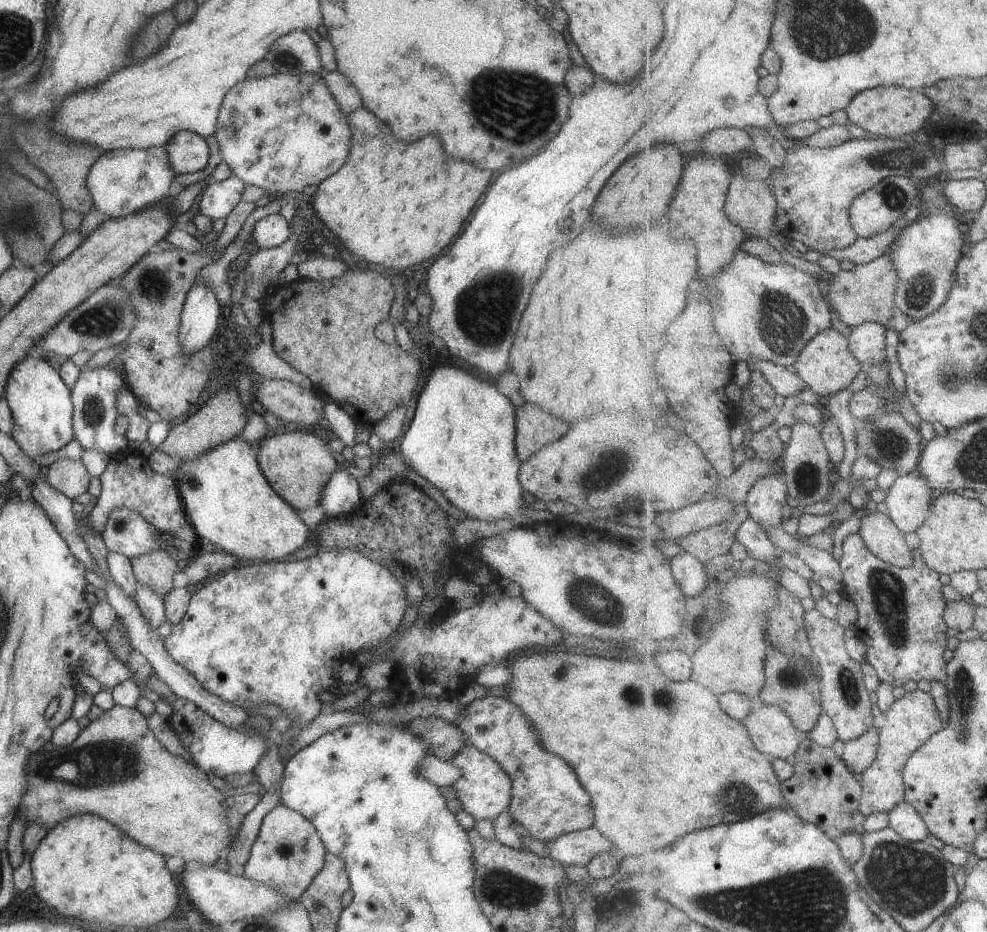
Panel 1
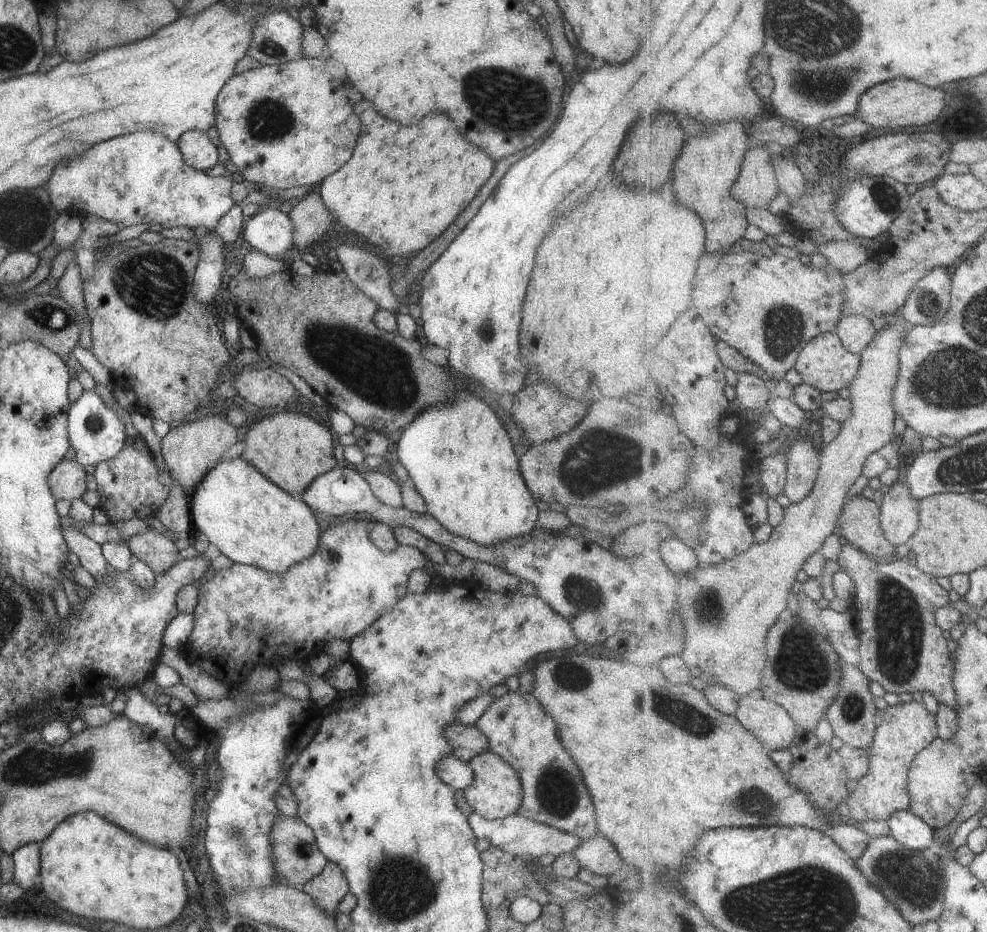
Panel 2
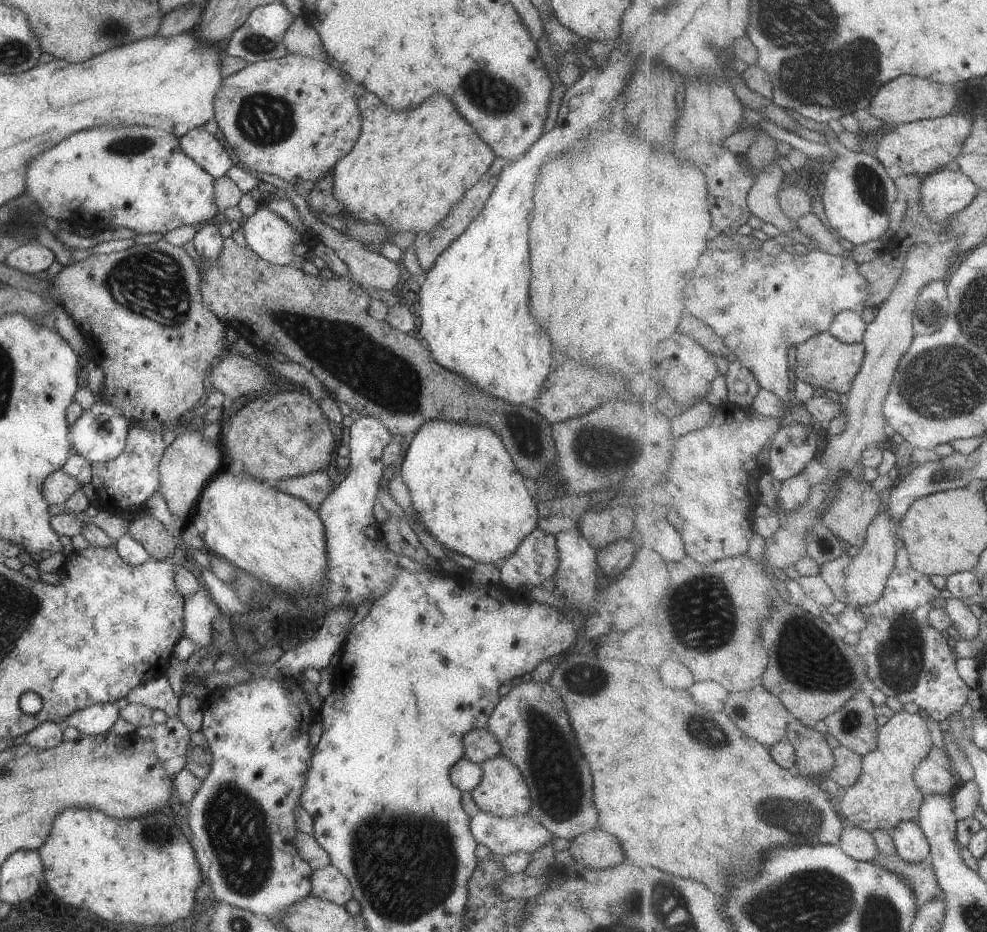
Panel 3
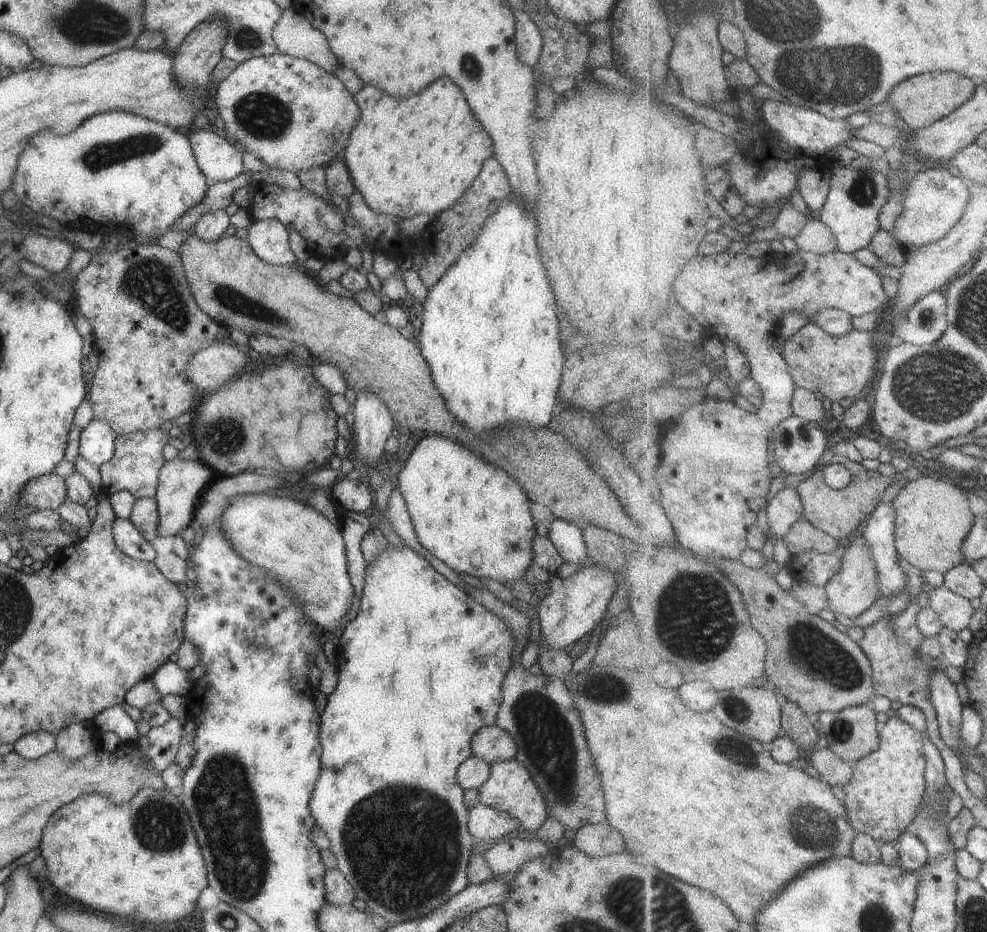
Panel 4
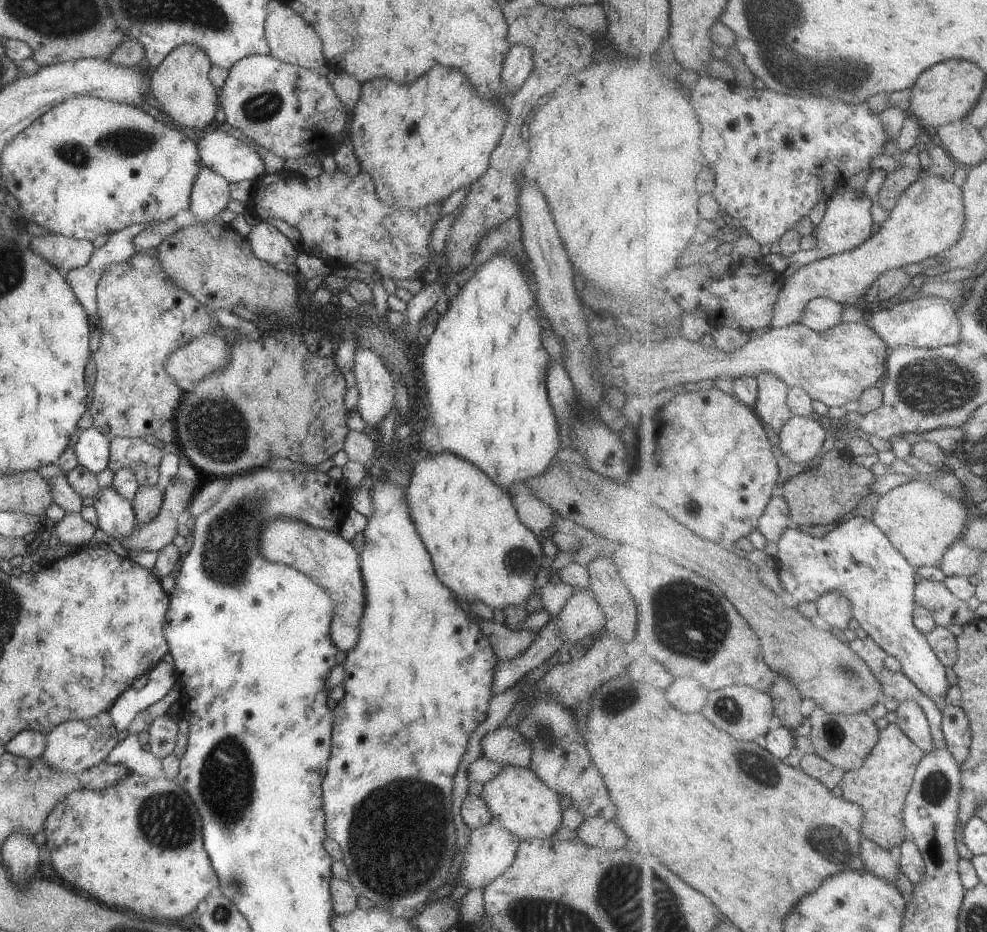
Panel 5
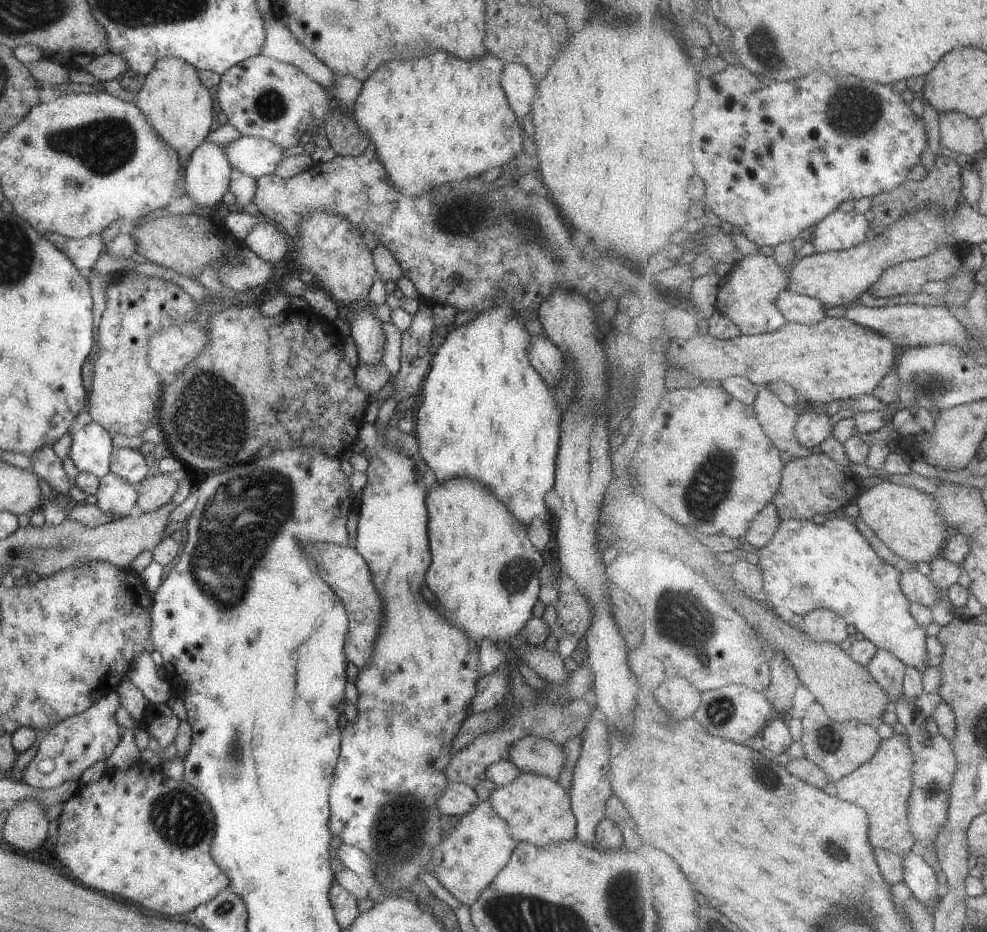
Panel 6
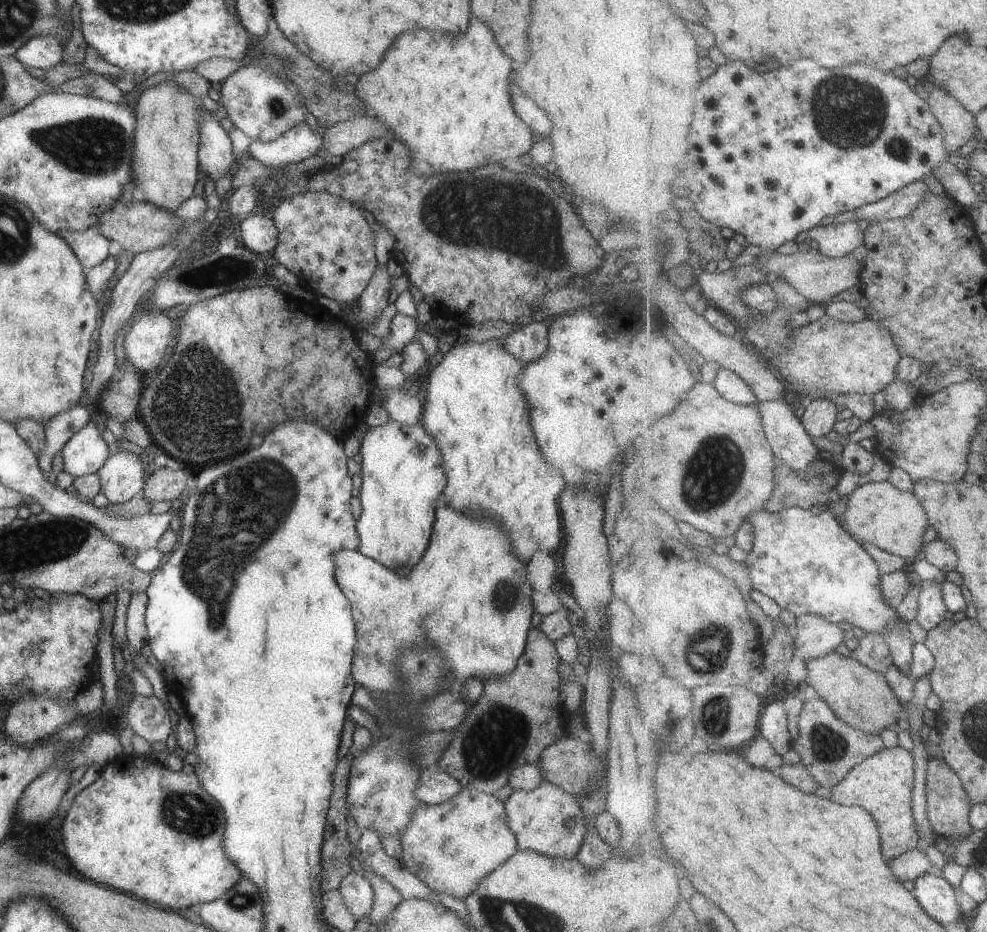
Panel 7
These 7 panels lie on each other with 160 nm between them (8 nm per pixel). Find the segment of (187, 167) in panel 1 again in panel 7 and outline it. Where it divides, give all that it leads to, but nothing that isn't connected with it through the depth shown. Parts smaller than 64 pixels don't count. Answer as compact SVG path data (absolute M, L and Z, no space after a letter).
M317 117L317 119L318 124L320 125L320 130L318 132L309 128L309 124L303 121L292 126L290 129L287 129L285 132L282 132L278 137L275 137L270 141L263 142L260 140L252 140L246 148L246 156L254 158L257 162L261 162L261 164L269 167L298 163L307 157L311 157L315 153L315 150L321 146L323 130L327 128L320 124L320 119L323 119L322 117Z

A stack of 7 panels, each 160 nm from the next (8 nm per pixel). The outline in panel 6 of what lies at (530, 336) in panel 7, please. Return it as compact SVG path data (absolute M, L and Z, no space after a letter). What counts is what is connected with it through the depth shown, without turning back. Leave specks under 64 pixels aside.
M532 336L527 344L527 360L550 390L566 376L563 355L545 336Z

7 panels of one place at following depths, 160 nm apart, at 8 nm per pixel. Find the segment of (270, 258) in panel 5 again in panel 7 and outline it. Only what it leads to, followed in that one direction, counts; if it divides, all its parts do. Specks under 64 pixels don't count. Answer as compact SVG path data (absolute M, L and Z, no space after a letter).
M254 213L243 219L239 225L242 244L258 255L269 252L275 246L277 233L271 219Z

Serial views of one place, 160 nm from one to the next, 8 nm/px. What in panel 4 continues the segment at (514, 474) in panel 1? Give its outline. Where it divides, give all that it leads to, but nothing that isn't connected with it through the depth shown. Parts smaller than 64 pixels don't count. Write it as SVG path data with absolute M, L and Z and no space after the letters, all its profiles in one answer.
M428 434L418 441L408 459L398 472L397 488L403 497L417 540L424 546L424 549L427 549L429 554L438 558L456 574L457 572L463 572L476 578L492 578L502 584L505 584L510 580L519 580L519 578L522 578L522 574L525 572L527 566L529 566L529 561L531 560L532 538L538 533L538 529L536 529L535 524L532 521L530 500L526 497L520 484L512 476L509 476L509 473L506 473L501 467L496 467L495 465L484 461L461 443L457 444L455 436L450 437L447 435L440 436Z

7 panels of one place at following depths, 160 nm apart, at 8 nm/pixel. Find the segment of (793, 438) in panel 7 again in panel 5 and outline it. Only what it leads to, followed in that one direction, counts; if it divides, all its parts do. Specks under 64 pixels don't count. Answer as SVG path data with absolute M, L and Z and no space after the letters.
M761 373L758 378L758 401L754 408L764 424L780 434L794 415L788 403L788 384L774 373Z

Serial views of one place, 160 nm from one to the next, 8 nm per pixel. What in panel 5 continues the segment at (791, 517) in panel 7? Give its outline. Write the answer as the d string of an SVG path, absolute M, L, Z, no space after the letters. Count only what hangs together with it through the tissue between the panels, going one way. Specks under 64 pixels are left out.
M853 515L840 521L836 526L831 527L830 533L822 539L811 536L809 533L800 531L793 526L784 532L783 538L777 543L777 546L779 550L775 556L776 570L780 579L784 583L785 590L789 591L790 595L796 600L796 607L804 602L816 602L817 599L820 599L821 596L827 594L829 591L839 589L850 598L850 602L853 602L854 618L865 630L866 634L872 636L877 641L877 644L881 645L881 648L884 648L890 655L893 655L902 662L903 671L921 689L921 692L924 692L925 696L928 696L942 710L942 712L951 705L948 698L951 686L947 681L945 665L938 659L932 645L929 644L928 638L916 627L916 624L914 623L914 612L916 611L917 605L916 588L918 584L915 582L915 572L917 570L905 558L905 556L895 548L895 545L889 540L889 537L881 530L881 528L879 528L879 526L877 526L872 520Z

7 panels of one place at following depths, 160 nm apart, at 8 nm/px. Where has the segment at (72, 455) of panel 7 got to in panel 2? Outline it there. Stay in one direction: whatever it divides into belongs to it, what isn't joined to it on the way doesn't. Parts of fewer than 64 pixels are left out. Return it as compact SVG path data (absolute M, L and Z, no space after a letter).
M95 389L82 391L70 404L66 418L66 431L68 443L75 453L73 460L84 467L113 458L123 448L126 439L123 424L117 414L101 401Z

